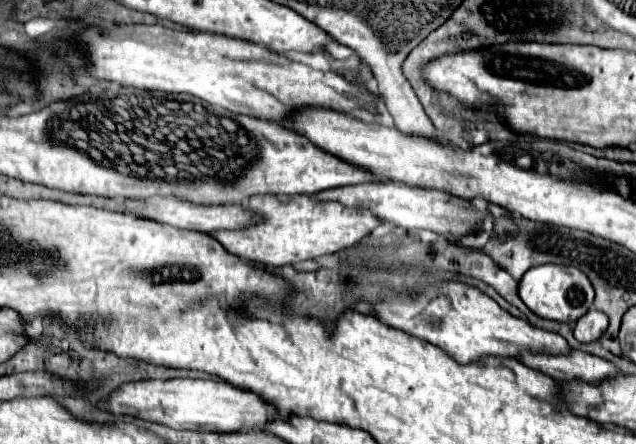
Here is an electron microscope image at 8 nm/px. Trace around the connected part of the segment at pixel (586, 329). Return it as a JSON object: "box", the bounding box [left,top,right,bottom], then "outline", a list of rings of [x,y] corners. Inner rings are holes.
{"box":[575,308,607,342],"outline":[[[595,308],[581,316],[575,326],[575,338],[579,342],[595,342],[601,338],[601,334],[607,330],[607,316]]]}

